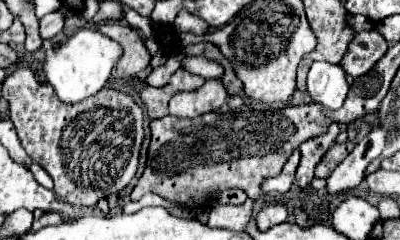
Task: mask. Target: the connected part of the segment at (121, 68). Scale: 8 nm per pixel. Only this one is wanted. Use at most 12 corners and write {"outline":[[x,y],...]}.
{"outline":[[102,24],[106,36],[124,48],[112,72],[132,78],[150,68],[138,30],[126,24]]}

